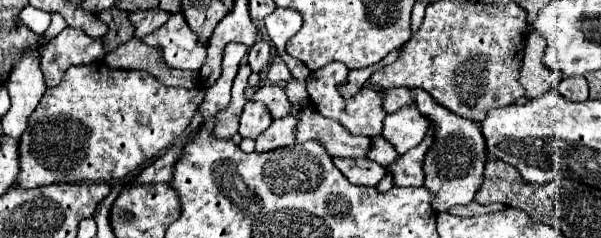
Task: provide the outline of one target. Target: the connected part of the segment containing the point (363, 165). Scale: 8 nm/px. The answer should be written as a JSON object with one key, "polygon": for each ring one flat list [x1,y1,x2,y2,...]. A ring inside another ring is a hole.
{"polygon":[[332,158,332,162,352,184,358,184,358,186,376,186,386,174,386,170,380,164,368,158,360,158,360,160]]}

